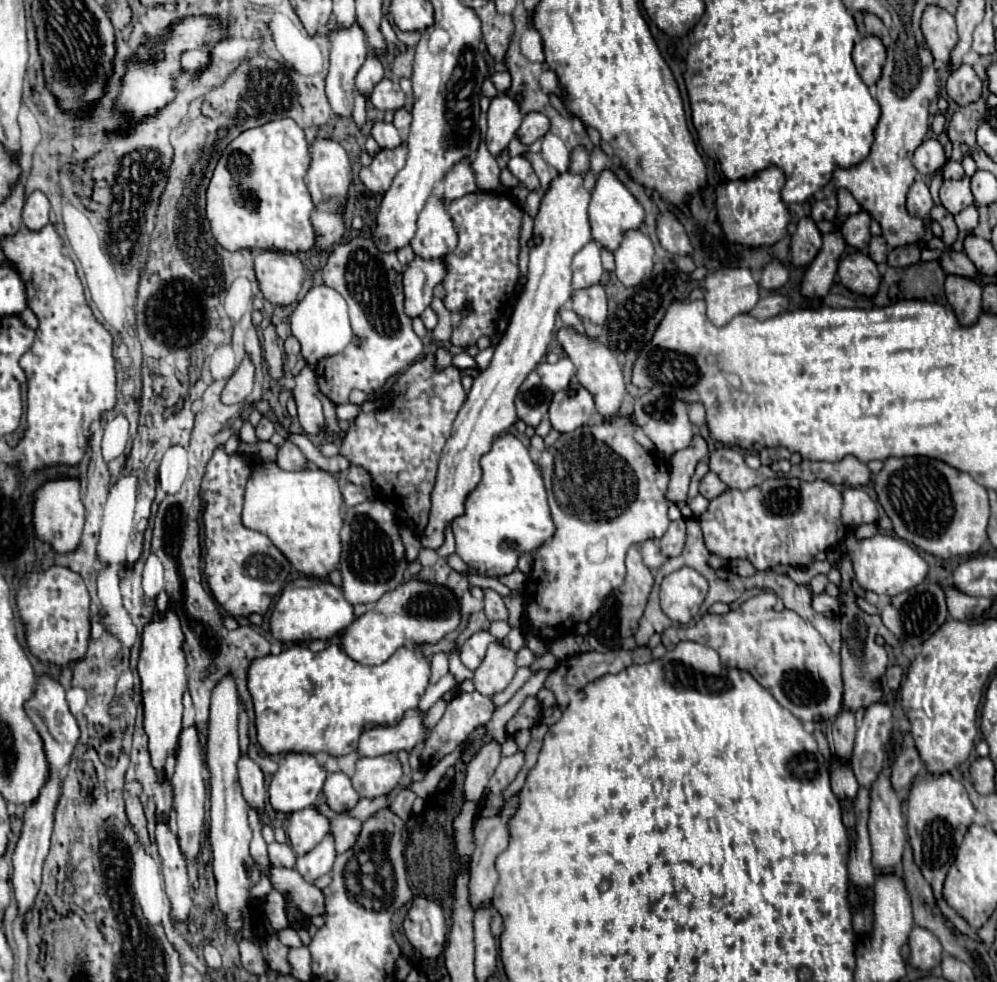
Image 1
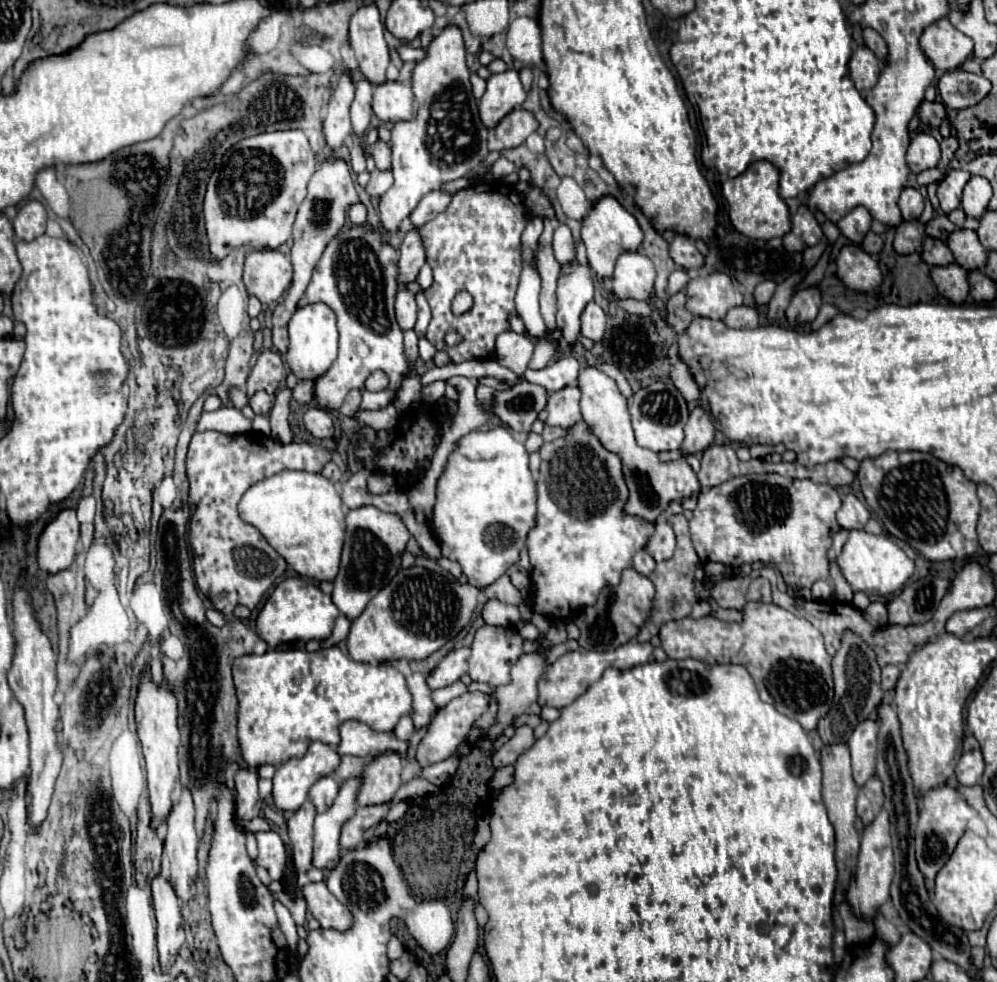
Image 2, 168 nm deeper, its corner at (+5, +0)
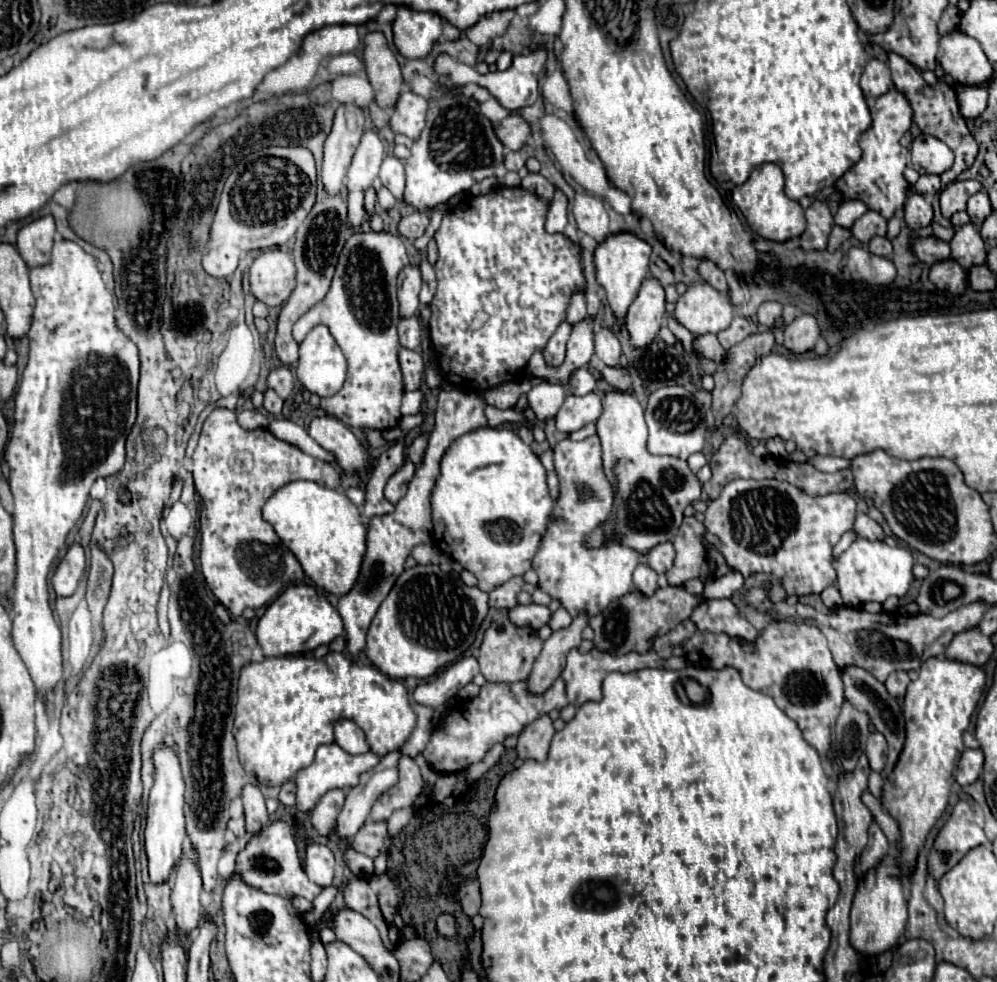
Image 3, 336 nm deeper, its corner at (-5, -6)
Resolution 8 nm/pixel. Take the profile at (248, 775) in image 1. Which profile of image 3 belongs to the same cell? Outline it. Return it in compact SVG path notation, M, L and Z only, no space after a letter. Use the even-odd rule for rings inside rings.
M247 784L241 792L243 808L245 808L245 828L249 834L261 832L269 824L269 814L265 808L265 798L255 784Z

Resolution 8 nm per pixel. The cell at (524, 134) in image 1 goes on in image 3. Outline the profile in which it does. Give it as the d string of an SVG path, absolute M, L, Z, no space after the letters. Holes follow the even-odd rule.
M511 114L505 120L501 120L499 124L495 124L495 134L499 136L499 140L503 142L505 148L519 150L525 144L531 130L529 130L529 124L521 116Z

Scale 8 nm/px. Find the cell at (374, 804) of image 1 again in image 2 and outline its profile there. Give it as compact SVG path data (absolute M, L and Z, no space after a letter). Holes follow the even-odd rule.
M307 800L289 820L287 820L287 832L291 840L291 852L293 862L299 872L311 868L311 852L313 852L313 822L315 822L317 810Z

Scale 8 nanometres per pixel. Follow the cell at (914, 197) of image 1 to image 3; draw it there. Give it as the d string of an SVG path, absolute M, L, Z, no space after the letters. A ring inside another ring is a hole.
M917 192L907 198L903 210L905 210L905 216L903 216L905 224L913 232L917 232L919 228L929 226L931 220L933 220L933 208L931 208L931 204L925 200L925 196L921 196Z

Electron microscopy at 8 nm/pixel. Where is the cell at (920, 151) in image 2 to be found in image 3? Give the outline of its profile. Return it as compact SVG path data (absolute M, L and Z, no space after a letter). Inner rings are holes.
M921 134L911 144L911 160L917 164L923 174L943 174L953 166L953 152L935 136Z

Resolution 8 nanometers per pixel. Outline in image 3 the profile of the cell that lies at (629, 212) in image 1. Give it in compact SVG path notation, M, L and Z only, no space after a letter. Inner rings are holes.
M629 232L609 236L595 250L595 268L599 268L597 282L605 288L607 302L609 302L609 306L611 306L611 310L619 322L625 320L627 308L633 304L635 296L639 294L641 282L647 276L649 256L651 256L651 246L645 244L643 240L639 240L635 234L629 234Z

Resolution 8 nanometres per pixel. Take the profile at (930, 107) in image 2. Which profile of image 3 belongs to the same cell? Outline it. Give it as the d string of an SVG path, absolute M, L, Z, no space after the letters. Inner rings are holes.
M889 54L889 68L891 68L891 76L893 76L893 84L899 92L903 92L903 96L907 96L909 104L911 104L911 110L913 110L913 120L915 124L919 126L919 130L923 134L933 134L937 136L939 140L943 140L953 152L955 152L955 164L951 166L951 170L943 172L941 174L941 180L943 184L947 186L949 182L953 182L963 170L967 170L975 156L977 156L977 142L973 140L961 112L959 112L959 106L957 106L957 90L943 82L943 80L937 80L935 86L929 86L921 74L917 72L917 68L913 64L909 64L905 58L897 56L897 54ZM951 102L953 102L953 110L951 110Z

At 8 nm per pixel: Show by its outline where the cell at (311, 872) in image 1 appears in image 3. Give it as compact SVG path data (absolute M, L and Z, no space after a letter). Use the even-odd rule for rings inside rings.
M401 750L383 756L381 762L375 768L367 770L361 776L361 782L349 790L345 806L337 818L337 836L351 838L353 834L357 834L357 830L367 820L375 800L397 784L399 780L397 764L401 756L403 756Z

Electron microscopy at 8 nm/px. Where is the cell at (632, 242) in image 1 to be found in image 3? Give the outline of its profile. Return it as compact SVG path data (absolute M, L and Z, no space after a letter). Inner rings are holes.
M647 278L643 280L639 296L631 304L625 318L625 326L631 336L631 346L635 350L645 348L657 338L659 328L663 326L663 316L665 316L663 286L655 278Z

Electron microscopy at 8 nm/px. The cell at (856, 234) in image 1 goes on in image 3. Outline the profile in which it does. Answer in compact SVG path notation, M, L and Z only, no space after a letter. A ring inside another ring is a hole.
M867 210L859 220L855 220L855 224L851 226L851 232L859 242L867 244L873 236L885 236L887 220L883 220L883 216L879 216L879 212Z

